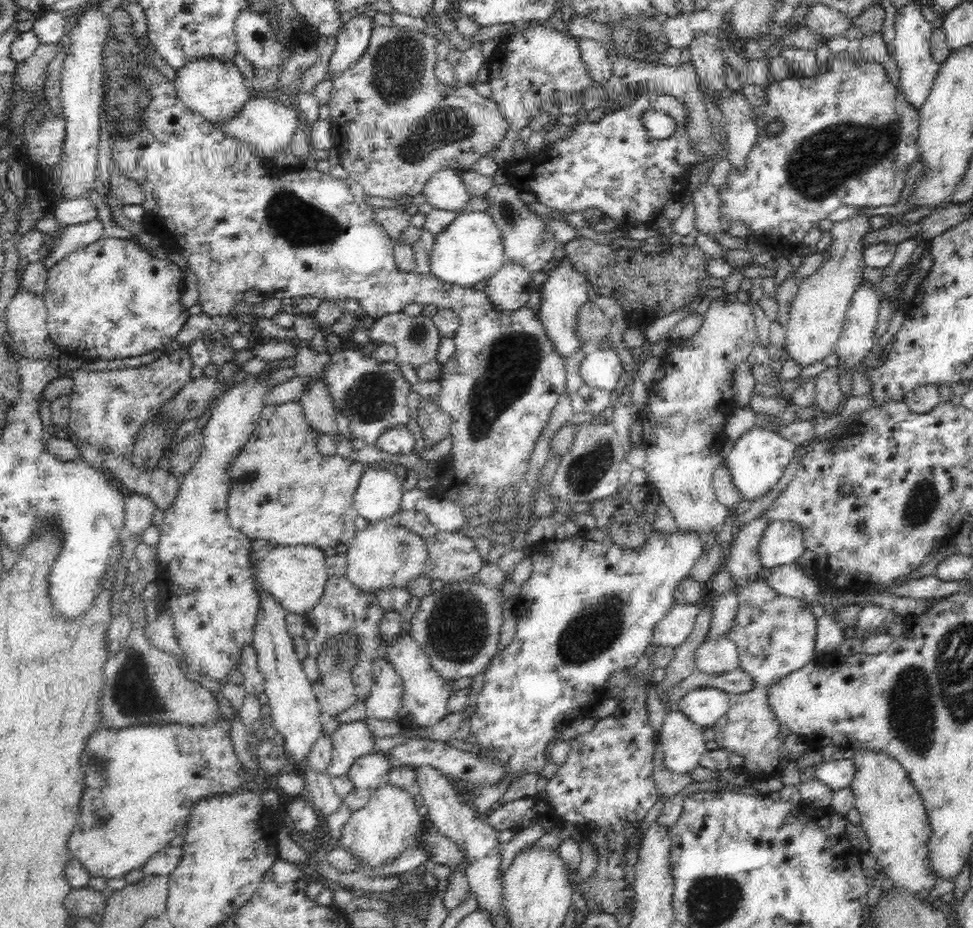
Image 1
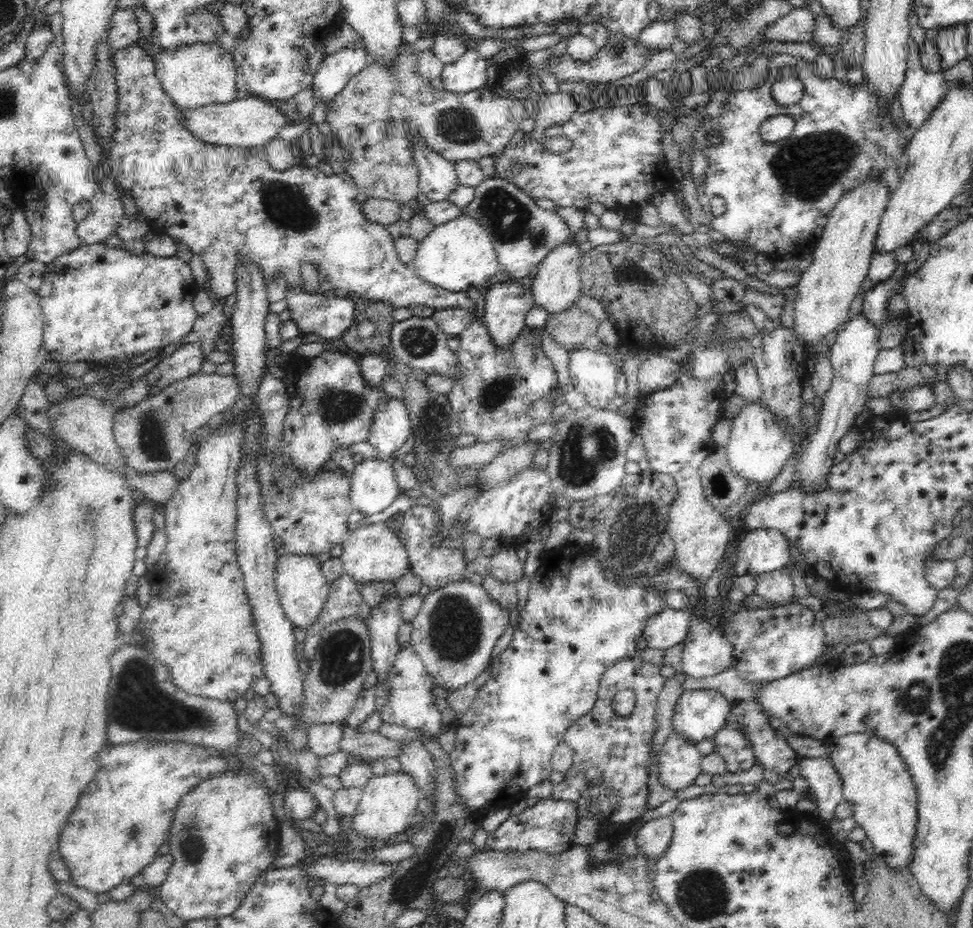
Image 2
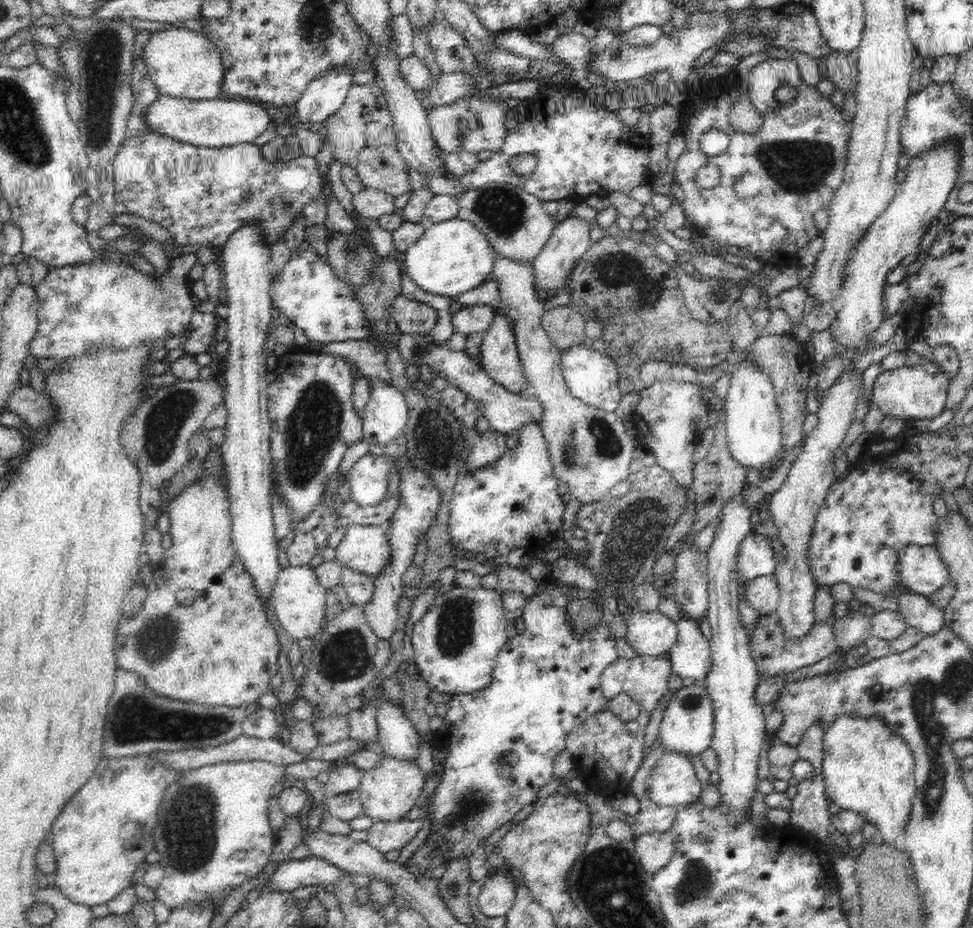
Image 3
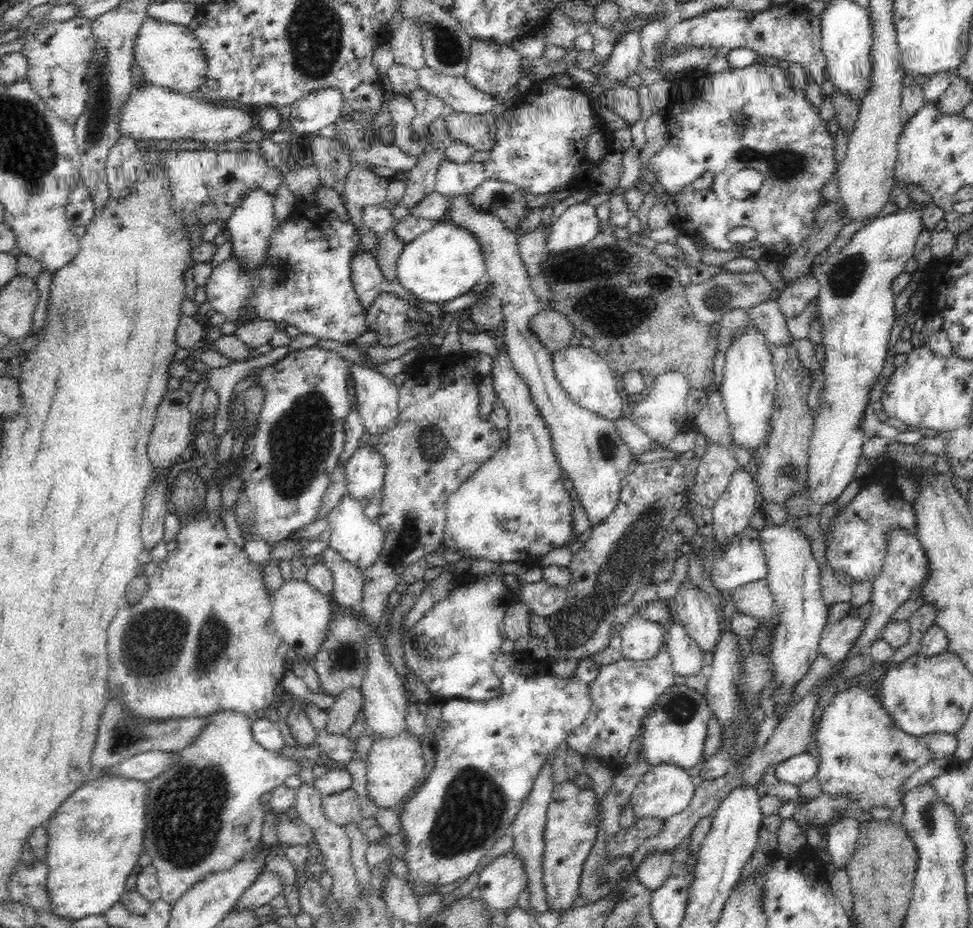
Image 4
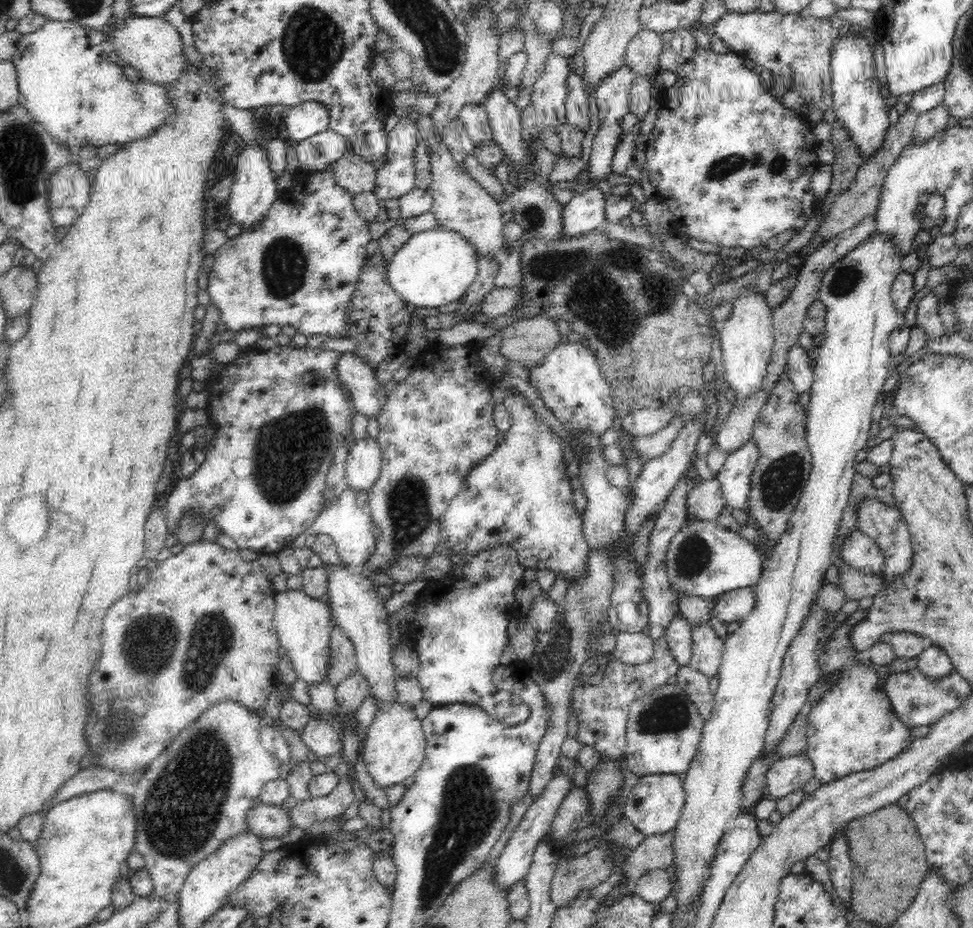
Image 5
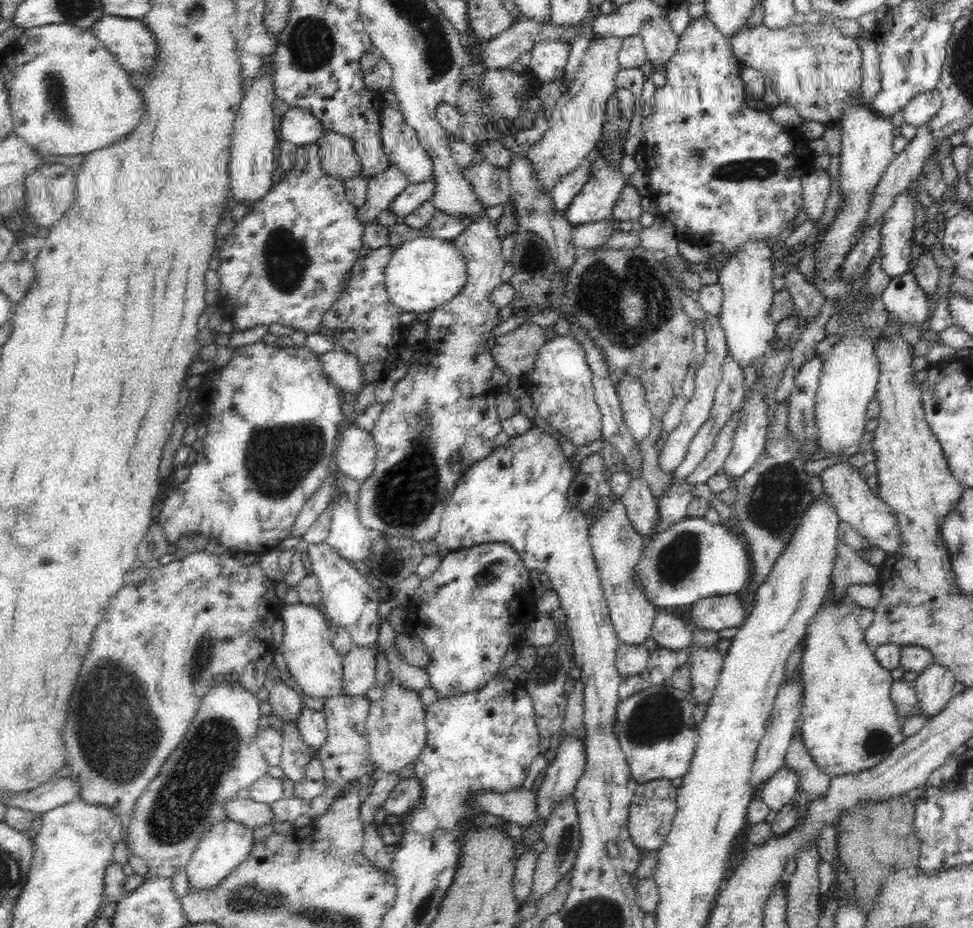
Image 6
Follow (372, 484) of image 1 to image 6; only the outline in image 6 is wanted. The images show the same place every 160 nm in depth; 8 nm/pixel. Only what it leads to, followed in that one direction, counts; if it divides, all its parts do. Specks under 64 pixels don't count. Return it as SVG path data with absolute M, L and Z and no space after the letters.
M355 422L343 424L334 452L337 462L334 469L341 476L362 483L374 472L376 445L372 432L360 428Z

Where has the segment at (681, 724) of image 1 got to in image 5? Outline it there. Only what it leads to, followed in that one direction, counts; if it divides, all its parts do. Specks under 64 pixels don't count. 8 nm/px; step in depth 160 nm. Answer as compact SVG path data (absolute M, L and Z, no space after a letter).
M649 774L639 777L636 786L628 794L623 816L630 819L645 837L664 834L674 829L686 802L686 791L682 782L677 774Z

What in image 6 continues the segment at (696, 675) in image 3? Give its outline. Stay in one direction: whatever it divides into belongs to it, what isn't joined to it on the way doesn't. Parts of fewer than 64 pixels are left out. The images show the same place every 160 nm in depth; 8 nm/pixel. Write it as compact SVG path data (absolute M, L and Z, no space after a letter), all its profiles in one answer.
M659 609L653 621L651 637L661 648L679 651L692 649L693 630L687 621Z

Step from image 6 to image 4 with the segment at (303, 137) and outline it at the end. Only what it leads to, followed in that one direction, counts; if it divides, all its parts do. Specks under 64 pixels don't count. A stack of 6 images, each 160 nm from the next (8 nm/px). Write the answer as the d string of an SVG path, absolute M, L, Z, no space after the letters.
M327 86L313 90L291 104L288 120L298 136L318 133L321 129L336 123L341 117L343 107L342 92L336 87Z

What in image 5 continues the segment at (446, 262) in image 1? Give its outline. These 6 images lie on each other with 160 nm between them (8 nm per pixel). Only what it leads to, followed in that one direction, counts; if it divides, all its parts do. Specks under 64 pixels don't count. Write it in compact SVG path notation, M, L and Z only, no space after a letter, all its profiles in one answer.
M438 226L411 235L388 263L387 278L392 288L411 308L438 308L461 298L474 282L479 272L476 250L464 235Z

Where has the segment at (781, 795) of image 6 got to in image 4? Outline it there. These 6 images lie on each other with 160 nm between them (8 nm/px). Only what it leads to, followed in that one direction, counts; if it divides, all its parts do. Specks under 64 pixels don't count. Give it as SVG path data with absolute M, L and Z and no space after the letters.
M807 752L797 754L776 766L775 777L778 780L797 787L814 778L819 767L819 759Z

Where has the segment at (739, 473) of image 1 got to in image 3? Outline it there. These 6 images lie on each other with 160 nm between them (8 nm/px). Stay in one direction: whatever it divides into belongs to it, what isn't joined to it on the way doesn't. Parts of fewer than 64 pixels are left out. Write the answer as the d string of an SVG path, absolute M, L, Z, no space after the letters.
M753 359L741 362L732 373L723 401L727 445L732 458L745 468L767 474L767 471L771 471L772 464L782 458L781 418L771 379Z

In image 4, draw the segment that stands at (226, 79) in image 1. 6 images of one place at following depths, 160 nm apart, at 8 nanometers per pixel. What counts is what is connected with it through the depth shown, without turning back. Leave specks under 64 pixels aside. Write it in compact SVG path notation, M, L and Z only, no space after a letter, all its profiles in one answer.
M147 18L136 36L134 60L141 67L148 85L161 86L187 95L206 89L208 61L200 41L189 26Z

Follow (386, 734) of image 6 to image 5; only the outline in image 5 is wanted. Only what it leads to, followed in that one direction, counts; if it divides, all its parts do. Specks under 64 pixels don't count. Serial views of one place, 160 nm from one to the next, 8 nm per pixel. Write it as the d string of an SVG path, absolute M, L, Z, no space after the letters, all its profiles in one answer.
M394 700L392 704L384 704L376 710L375 717L368 727L363 760L381 792L388 786L400 784L409 776L414 776L416 770L422 766L425 749L425 734L421 720L416 717L412 708Z

